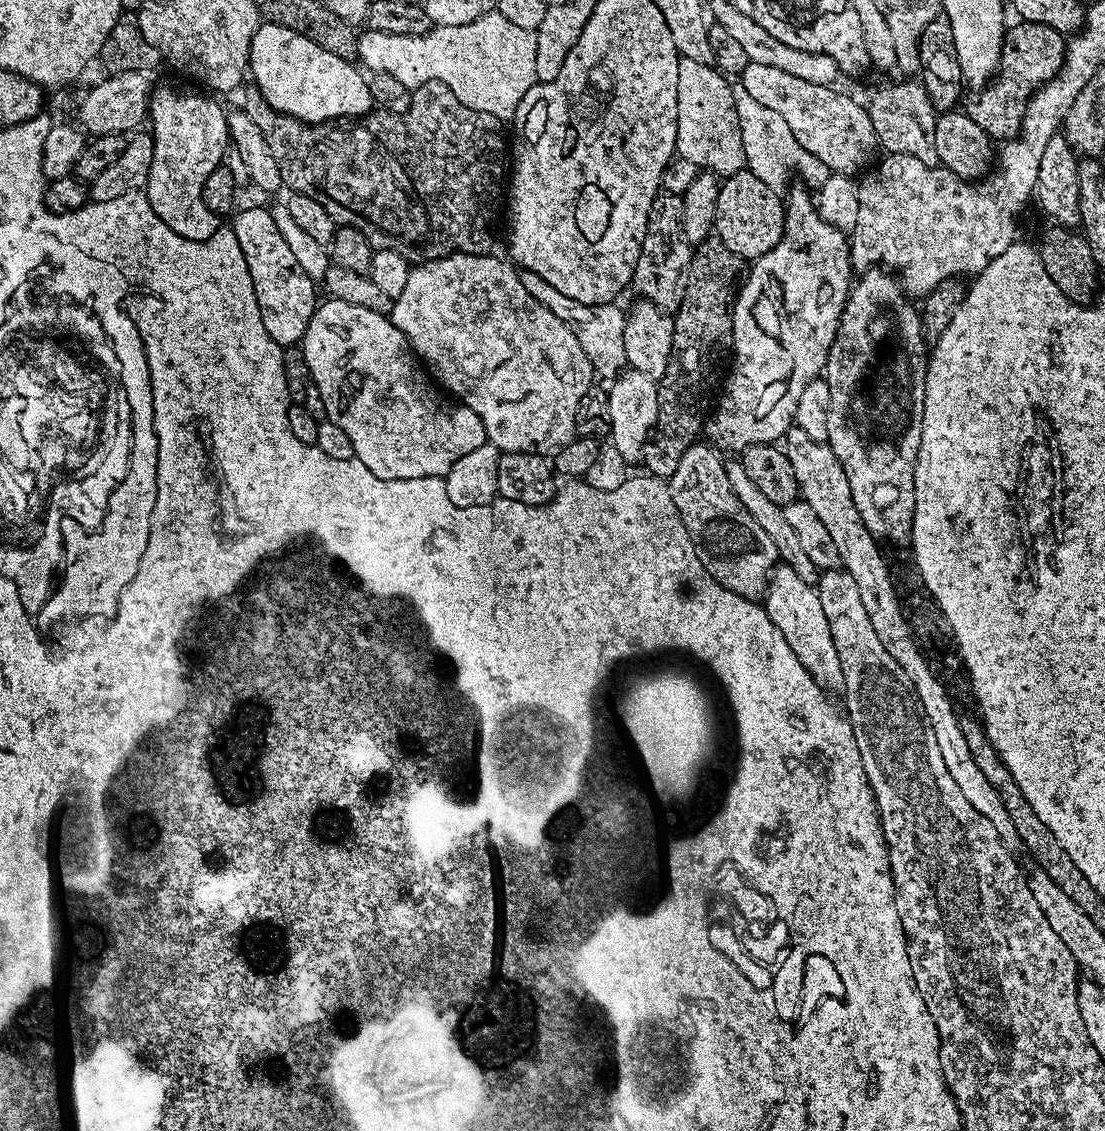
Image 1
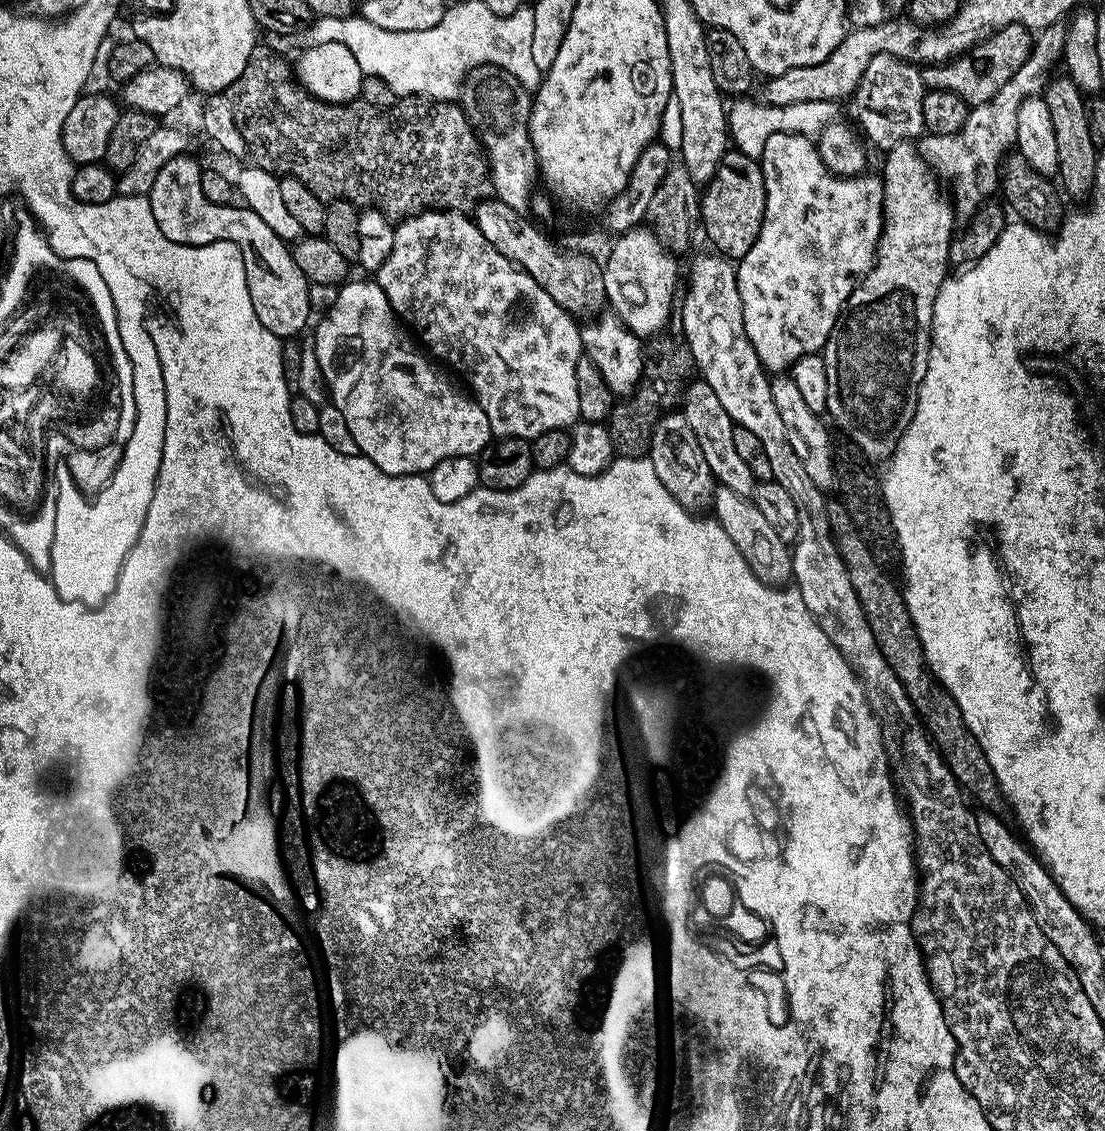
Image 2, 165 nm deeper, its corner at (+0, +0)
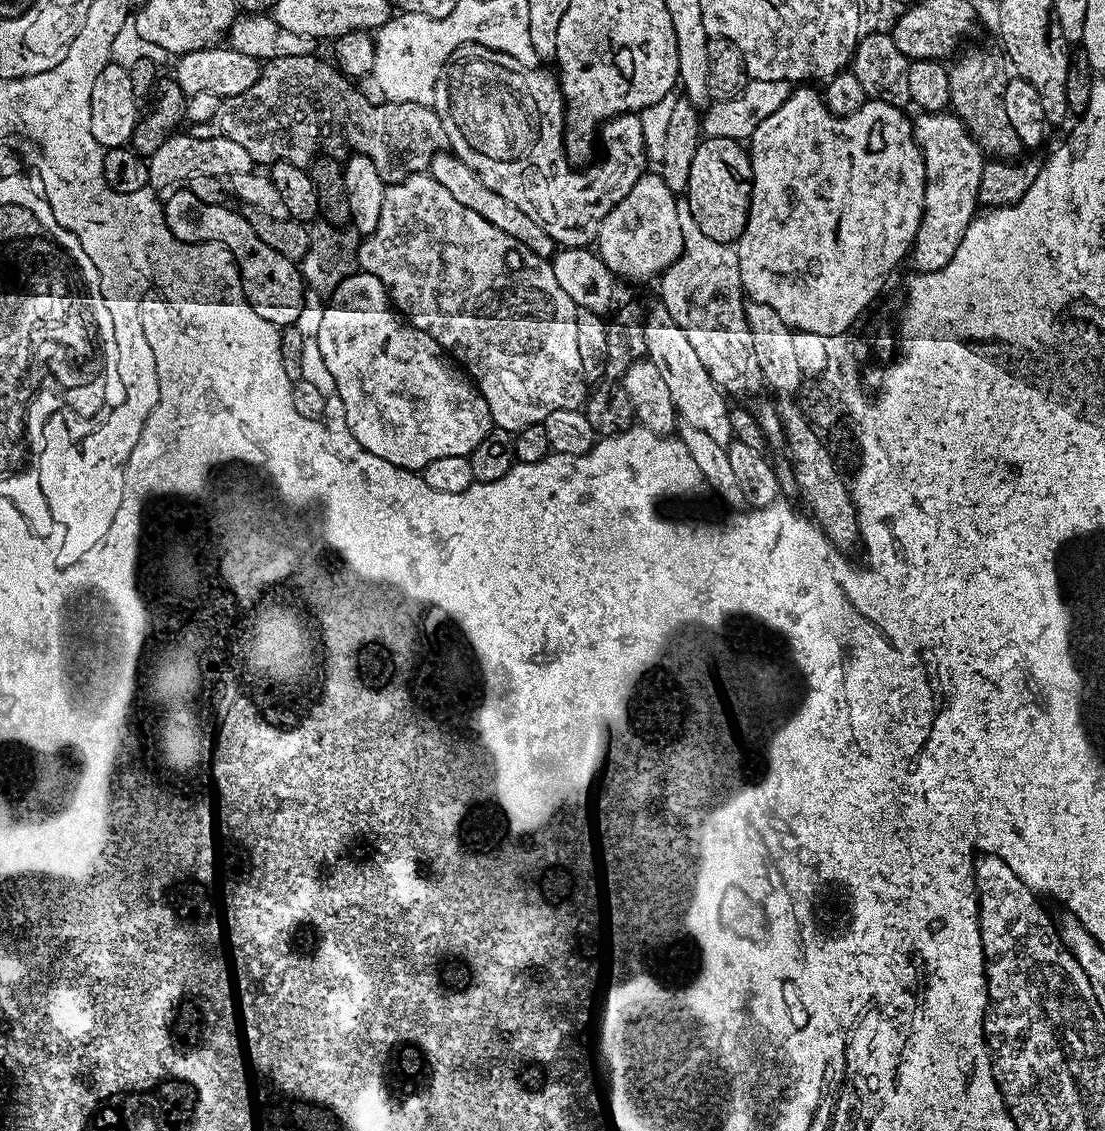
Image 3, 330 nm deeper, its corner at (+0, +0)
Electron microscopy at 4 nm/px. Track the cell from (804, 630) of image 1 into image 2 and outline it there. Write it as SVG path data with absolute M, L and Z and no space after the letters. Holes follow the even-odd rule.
M717 487L714 492L715 504L715 520L726 534L730 534L737 553L746 557L765 581L775 581L772 580L775 576L780 580L788 580L792 576L792 552L788 544L784 545L784 540L780 537L780 528L768 522L766 515L762 514L762 510L748 496L739 496L732 488Z

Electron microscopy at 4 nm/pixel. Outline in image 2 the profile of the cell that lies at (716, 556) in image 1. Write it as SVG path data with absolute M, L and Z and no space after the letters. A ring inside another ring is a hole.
M668 410L653 423L652 447L648 449L647 459L651 468L662 478L662 486L674 494L676 501L689 510L696 510L699 504L713 499L714 477L706 458L702 454L702 446L698 446L698 438L694 430L686 422L683 411Z

